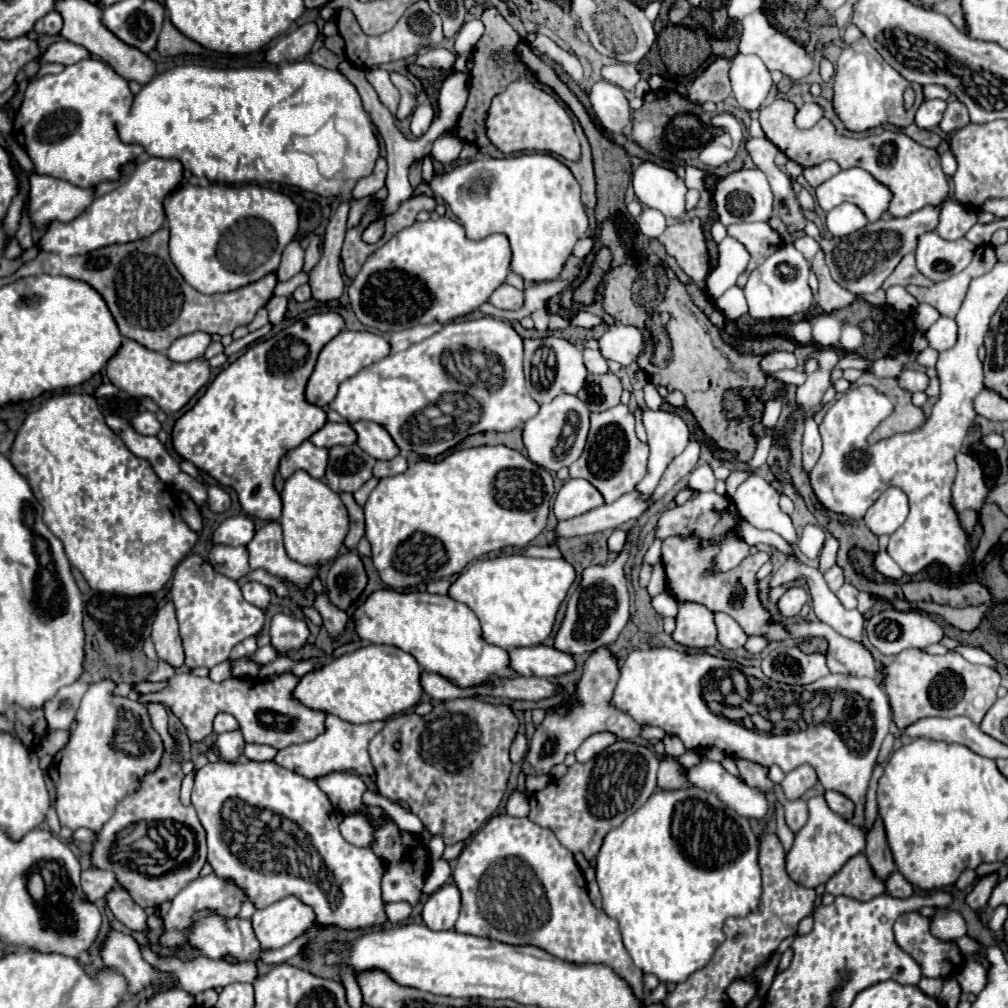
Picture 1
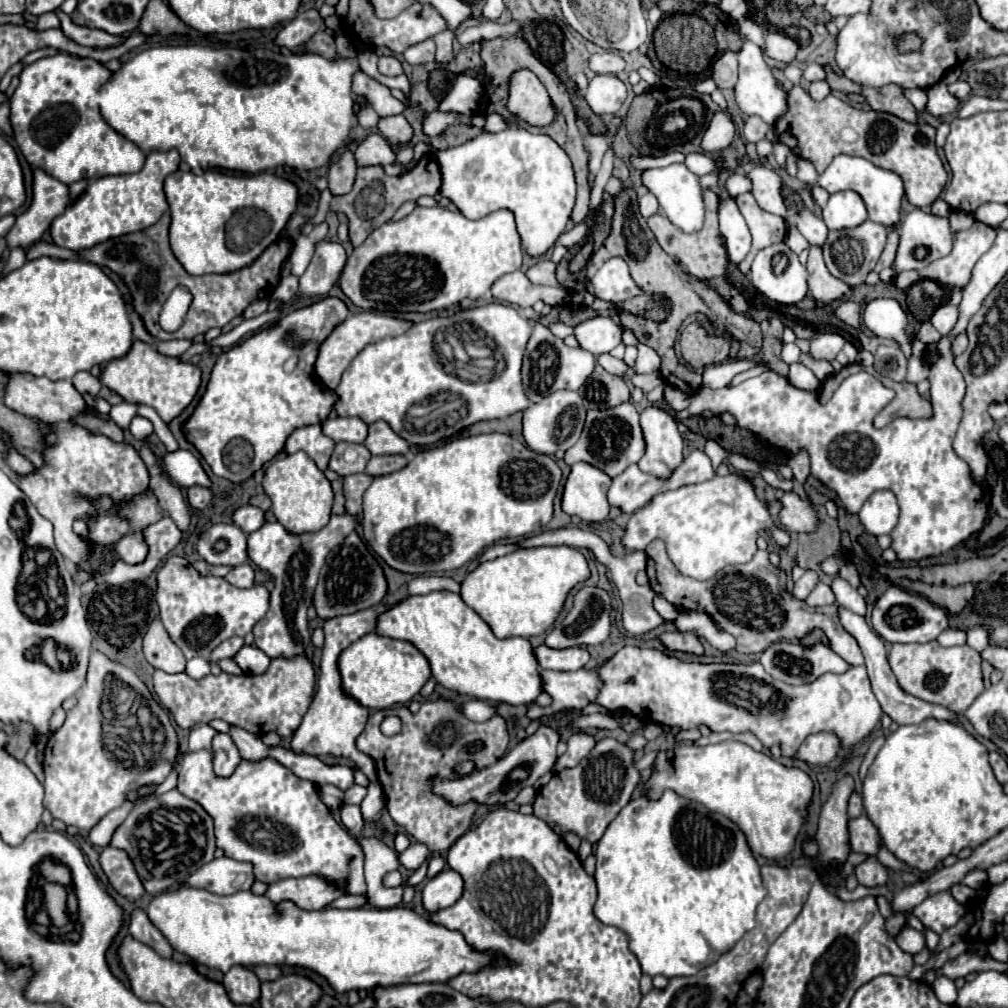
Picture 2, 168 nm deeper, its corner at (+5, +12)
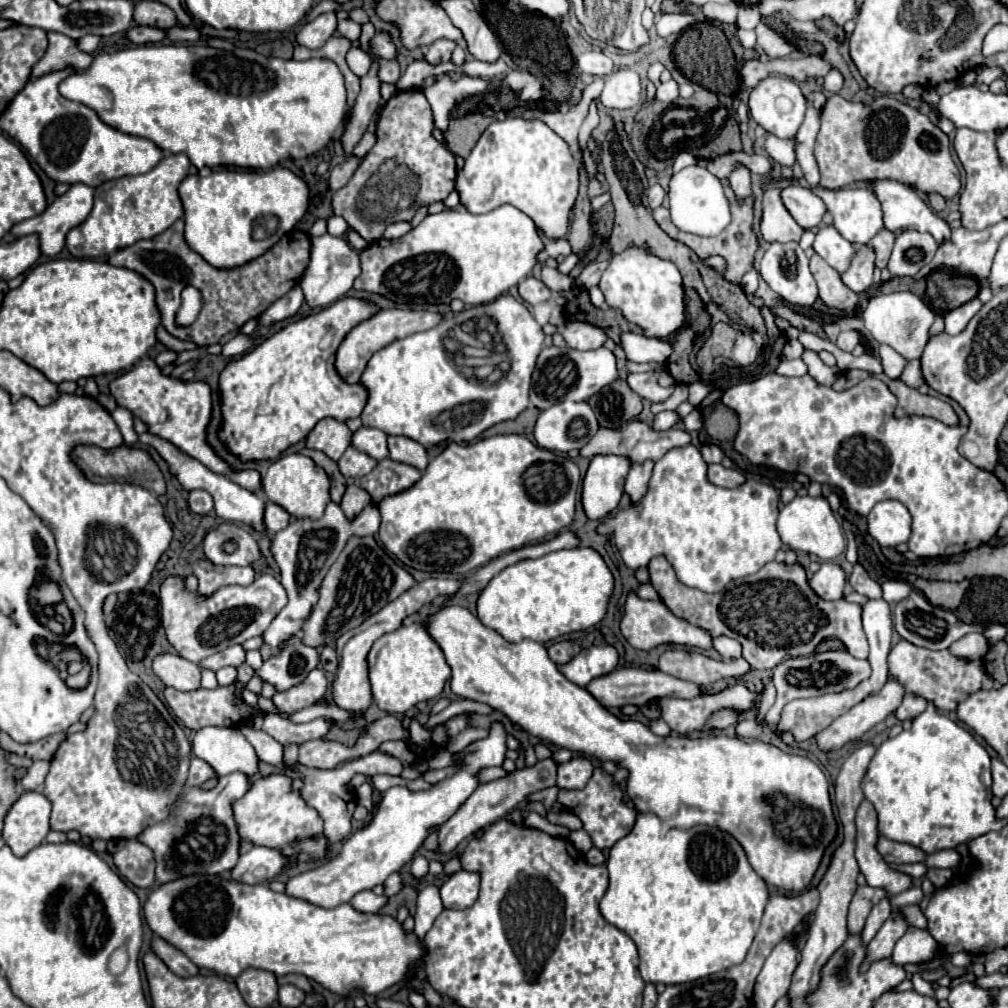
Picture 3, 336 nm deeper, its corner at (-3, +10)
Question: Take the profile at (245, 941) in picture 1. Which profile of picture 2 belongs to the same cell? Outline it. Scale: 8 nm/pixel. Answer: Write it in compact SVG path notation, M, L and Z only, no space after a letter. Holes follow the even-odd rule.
M181 887L177 891L161 893L153 897L147 907L147 915L155 927L167 937L167 941L187 957L199 961L201 965L215 967L219 971L229 971L233 965L297 965L313 969L323 975L331 987L339 993L373 987L389 987L403 983L437 983L451 981L461 973L479 973L493 965L507 965L507 959L491 949L473 949L459 931L447 929L429 917L421 917L407 907L393 909L321 909L303 911L291 903L275 905L267 897L257 897L251 891L239 891L233 895L215 895L205 889Z

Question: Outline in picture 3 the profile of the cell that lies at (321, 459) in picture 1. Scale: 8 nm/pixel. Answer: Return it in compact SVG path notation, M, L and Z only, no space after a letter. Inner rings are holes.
M323 419L307 435L307 447L323 451L333 461L337 461L343 455L343 451L351 445L351 437L353 433L345 423L337 419Z

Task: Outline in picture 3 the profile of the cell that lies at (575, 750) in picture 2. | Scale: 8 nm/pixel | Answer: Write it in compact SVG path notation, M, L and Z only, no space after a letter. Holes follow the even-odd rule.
M573 757L571 761L559 765L557 769L557 787L559 789L583 789L593 775L593 763L589 759Z

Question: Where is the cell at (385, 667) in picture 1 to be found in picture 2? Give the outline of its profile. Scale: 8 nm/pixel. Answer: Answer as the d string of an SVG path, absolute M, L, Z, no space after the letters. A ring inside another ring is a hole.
M367 633L355 643L351 643L339 655L337 665L341 673L343 691L367 709L387 709L397 703L403 705L411 701L431 677L429 663L417 647L407 641L381 637L377 633Z

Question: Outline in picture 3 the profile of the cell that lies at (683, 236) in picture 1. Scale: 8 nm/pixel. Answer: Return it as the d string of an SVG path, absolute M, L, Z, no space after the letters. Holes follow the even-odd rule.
M727 179L723 181L723 187L725 187L727 197L731 199L731 205L733 205L733 221L731 221L731 225L729 225L723 233L719 233L719 235L715 235L715 237L699 237L699 235L691 235L691 233L679 231L679 229L673 225L673 221L669 219L669 209L663 207L663 205L657 207L657 209L653 209L653 219L659 223L659 227L661 227L669 237L679 239L681 243L685 243L687 247L691 247L699 257L723 255L723 257L727 259L725 279L731 281L731 283L735 283L735 285L739 285L741 279L743 279L743 275L753 267L753 257L755 257L755 251L759 249L759 241L757 241L755 231L753 231L753 217L755 217L755 213L753 213L753 203L755 203L755 199L753 199L753 195L749 195L749 197L745 197L743 201L739 201L739 199L735 197L735 193L733 193L733 189L731 189L731 185L729 185Z

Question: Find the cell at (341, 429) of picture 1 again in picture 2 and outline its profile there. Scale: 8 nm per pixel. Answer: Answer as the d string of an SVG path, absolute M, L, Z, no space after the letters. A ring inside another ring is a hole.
M335 417L325 419L321 423L323 433L333 441L349 441L349 443L363 443L367 435L367 425L359 417Z

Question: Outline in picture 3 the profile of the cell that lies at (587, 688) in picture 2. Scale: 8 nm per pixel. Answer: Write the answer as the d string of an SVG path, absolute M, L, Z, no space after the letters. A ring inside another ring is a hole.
M615 669L611 675L603 675L603 679L595 679L595 683L591 683L591 687L587 687L587 691L591 691L591 695L595 695L595 699L599 699L599 703L603 703L603 707L607 707L607 709L615 709L615 707L623 707L623 705L641 707L647 701L655 701L655 699L663 699L663 697L693 699L703 693L703 689L695 683L665 675L661 671L645 671L645 669Z

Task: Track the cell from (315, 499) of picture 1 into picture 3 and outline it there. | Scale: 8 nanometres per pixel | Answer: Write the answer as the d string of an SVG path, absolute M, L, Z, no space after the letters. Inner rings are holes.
M293 453L279 457L271 463L267 475L263 477L263 489L269 501L287 509L293 517L311 517L319 519L329 503L329 477L327 473L313 463L313 459Z

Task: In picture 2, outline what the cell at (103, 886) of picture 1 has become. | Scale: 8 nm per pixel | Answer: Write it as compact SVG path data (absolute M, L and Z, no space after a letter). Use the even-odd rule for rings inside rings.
M105 847L99 855L99 863L101 863L105 875L109 877L109 883L113 885L113 889L119 895L123 895L129 901L137 901L143 897L145 889L135 873L129 857L121 849Z

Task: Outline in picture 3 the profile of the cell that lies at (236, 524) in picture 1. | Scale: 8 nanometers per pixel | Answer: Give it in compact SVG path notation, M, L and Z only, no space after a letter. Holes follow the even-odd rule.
M267 501L267 509L265 509L265 525L267 525L267 531L269 531L269 533L275 535L275 533L281 531L283 527L287 527L289 521L291 521L291 515L289 515L283 507L279 507L277 503Z

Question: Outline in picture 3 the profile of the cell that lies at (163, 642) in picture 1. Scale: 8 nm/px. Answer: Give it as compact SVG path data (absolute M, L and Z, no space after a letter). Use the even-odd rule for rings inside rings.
M159 655L153 661L153 671L165 687L173 687L177 691L195 691L201 685L199 667L179 655Z

